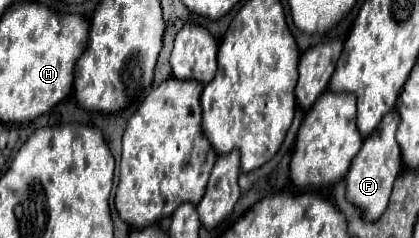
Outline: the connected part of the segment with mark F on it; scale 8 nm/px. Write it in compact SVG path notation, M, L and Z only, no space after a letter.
M395 111L387 113L383 117L383 121L377 125L375 133L371 133L371 137L367 137L363 141L363 147L357 153L357 157L351 161L349 173L345 177L345 181L347 181L347 201L351 201L359 209L359 213L365 221L377 221L383 215L383 211L387 209L387 203L389 203L393 183L395 183L399 171L403 169L399 143L395 139L397 125L399 125L399 115Z

